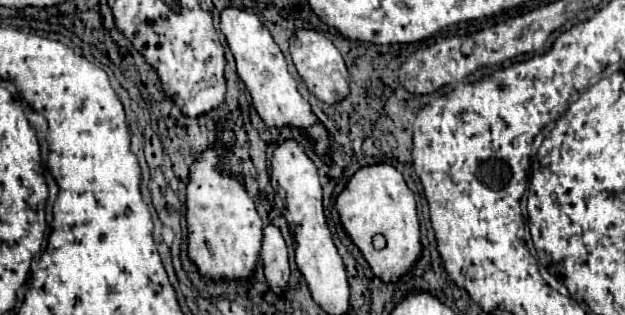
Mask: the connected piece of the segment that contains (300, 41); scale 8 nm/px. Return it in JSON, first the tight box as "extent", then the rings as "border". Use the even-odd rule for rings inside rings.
{"extent":[289,29,349,103],"border":[[[301,29],[295,33],[295,37],[291,39],[289,43],[289,53],[291,53],[291,59],[297,67],[297,73],[301,75],[301,79],[305,81],[307,89],[323,103],[337,103],[341,99],[345,99],[349,95],[349,85],[347,85],[347,79],[349,79],[349,73],[345,69],[345,63],[343,63],[343,57],[341,53],[337,51],[337,47],[321,33],[313,31],[313,29]]]}

